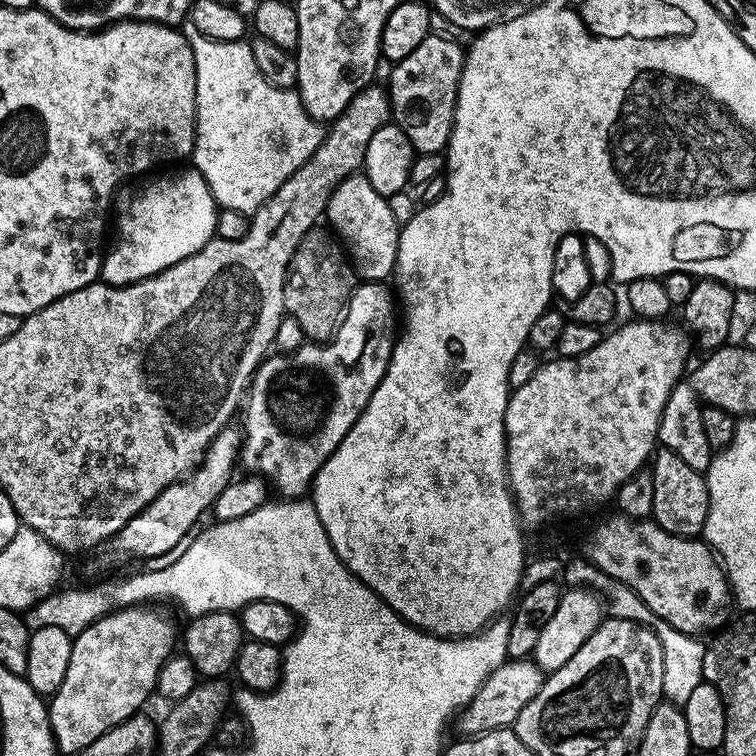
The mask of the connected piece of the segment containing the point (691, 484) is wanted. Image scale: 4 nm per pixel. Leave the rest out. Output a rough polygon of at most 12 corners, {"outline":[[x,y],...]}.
{"outline":[[657,447],[651,519],[696,538],[708,517],[708,482],[678,454]]}

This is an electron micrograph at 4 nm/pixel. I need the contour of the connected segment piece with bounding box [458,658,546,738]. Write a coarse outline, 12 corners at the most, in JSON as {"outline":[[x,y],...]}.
{"outline":[[505,660],[458,713],[459,735],[512,728],[546,673]]}

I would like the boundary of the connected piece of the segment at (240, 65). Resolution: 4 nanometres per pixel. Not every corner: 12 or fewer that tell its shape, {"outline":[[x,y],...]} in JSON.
{"outline":[[186,32],[191,163],[245,214],[318,150],[321,121],[251,43]]}

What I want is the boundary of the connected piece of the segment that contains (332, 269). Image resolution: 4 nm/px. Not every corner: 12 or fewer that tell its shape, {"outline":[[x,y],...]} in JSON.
{"outline":[[327,227],[298,242],[284,311],[327,342],[358,283]]}

